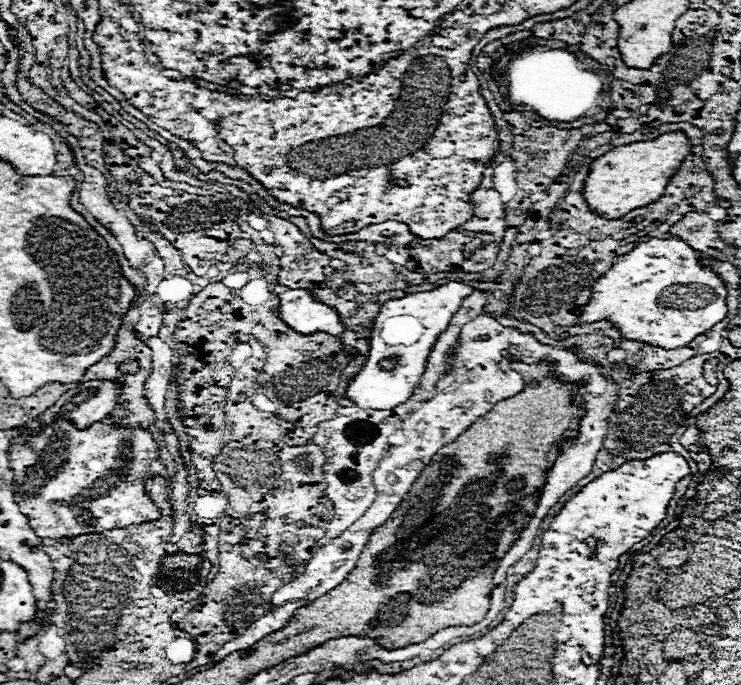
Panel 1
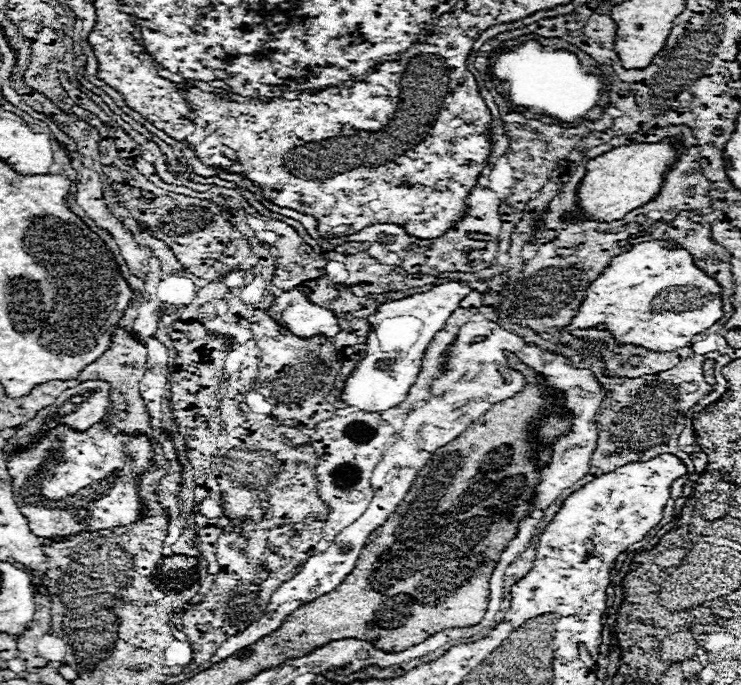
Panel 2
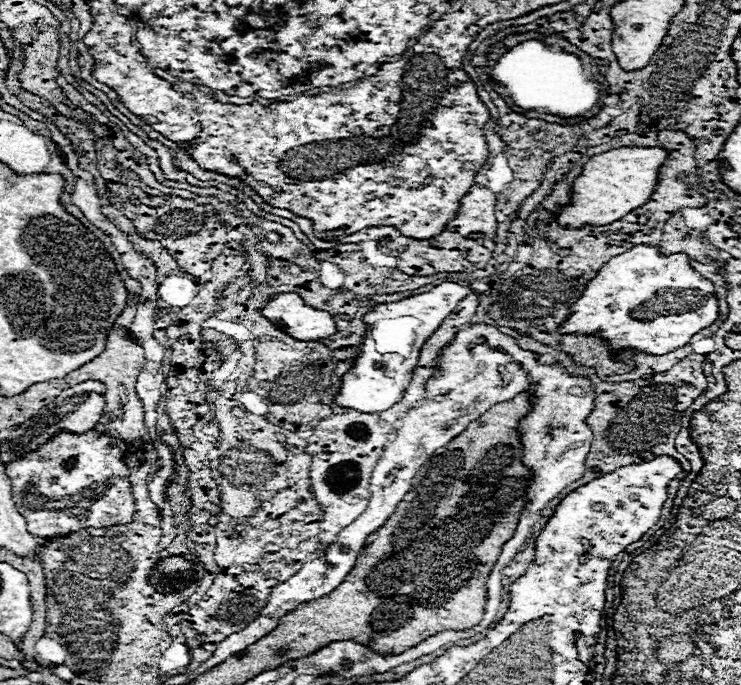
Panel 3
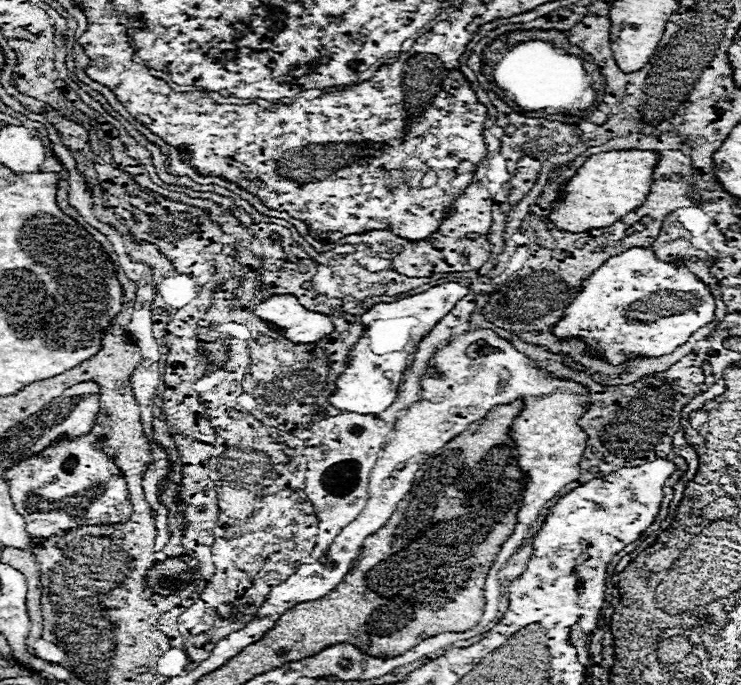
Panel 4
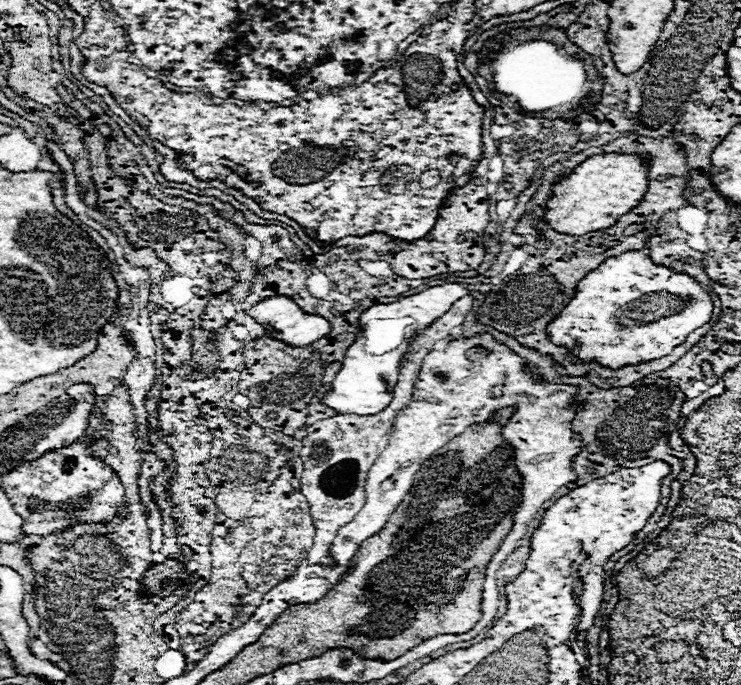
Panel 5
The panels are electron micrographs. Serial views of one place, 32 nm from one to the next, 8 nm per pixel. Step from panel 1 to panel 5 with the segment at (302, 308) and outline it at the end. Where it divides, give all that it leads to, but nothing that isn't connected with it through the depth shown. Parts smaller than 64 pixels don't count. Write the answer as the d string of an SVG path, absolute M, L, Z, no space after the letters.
M288 296L262 300L246 312L262 326L268 326L274 338L280 338L292 346L312 344L332 330L326 318L300 310L300 306Z

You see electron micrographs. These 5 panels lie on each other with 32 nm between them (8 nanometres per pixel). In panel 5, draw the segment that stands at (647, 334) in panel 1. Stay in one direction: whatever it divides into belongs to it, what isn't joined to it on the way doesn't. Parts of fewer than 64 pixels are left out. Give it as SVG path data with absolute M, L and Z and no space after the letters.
M630 250L620 256L608 258L586 278L580 280L576 296L560 312L560 316L548 324L546 332L554 344L576 346L576 354L582 360L596 360L610 368L622 368L626 364L648 362L670 354L678 344L682 344L688 334L704 326L712 318L712 296L688 274L674 272L668 266L654 264L644 250Z

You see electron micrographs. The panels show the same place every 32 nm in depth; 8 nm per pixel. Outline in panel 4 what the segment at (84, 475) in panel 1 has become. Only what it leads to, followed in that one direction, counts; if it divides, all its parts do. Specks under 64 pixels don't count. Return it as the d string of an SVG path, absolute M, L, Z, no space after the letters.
M84 434L82 438L62 438L54 446L24 458L4 472L10 482L10 498L26 518L26 532L38 538L56 536L58 532L76 530L80 526L106 526L128 522L132 502L122 470L104 452L104 438Z

